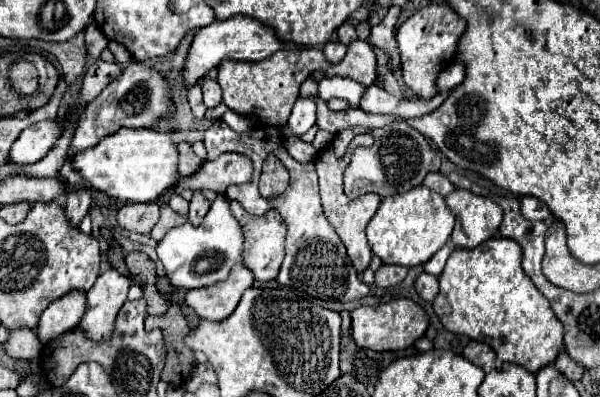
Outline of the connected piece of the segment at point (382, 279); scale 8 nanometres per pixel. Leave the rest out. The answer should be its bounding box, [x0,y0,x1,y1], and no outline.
[376,265,408,287]

